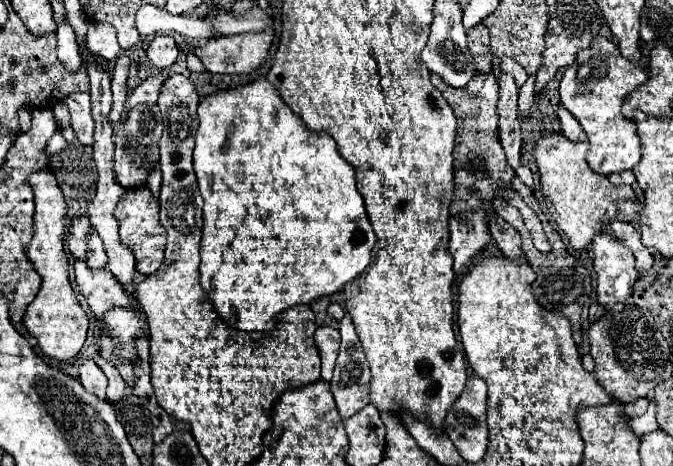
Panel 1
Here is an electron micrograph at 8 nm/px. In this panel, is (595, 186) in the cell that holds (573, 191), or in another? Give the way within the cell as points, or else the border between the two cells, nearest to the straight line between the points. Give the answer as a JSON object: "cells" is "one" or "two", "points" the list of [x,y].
{"cells":"one","points":[[584,189]]}

